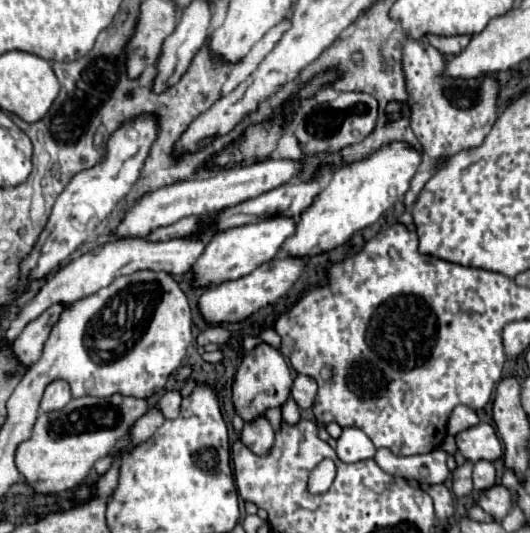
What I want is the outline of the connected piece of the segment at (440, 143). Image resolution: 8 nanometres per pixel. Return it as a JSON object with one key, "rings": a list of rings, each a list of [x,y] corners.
{"rings":[[[407,39],[403,43],[403,71],[407,79],[407,89],[411,93],[411,129],[417,135],[423,153],[429,155],[431,159],[449,159],[455,153],[475,149],[483,143],[487,137],[489,129],[493,127],[497,119],[497,93],[499,93],[499,83],[491,77],[479,77],[479,79],[451,79],[443,75],[445,67],[445,57],[429,45],[425,39]]]}

